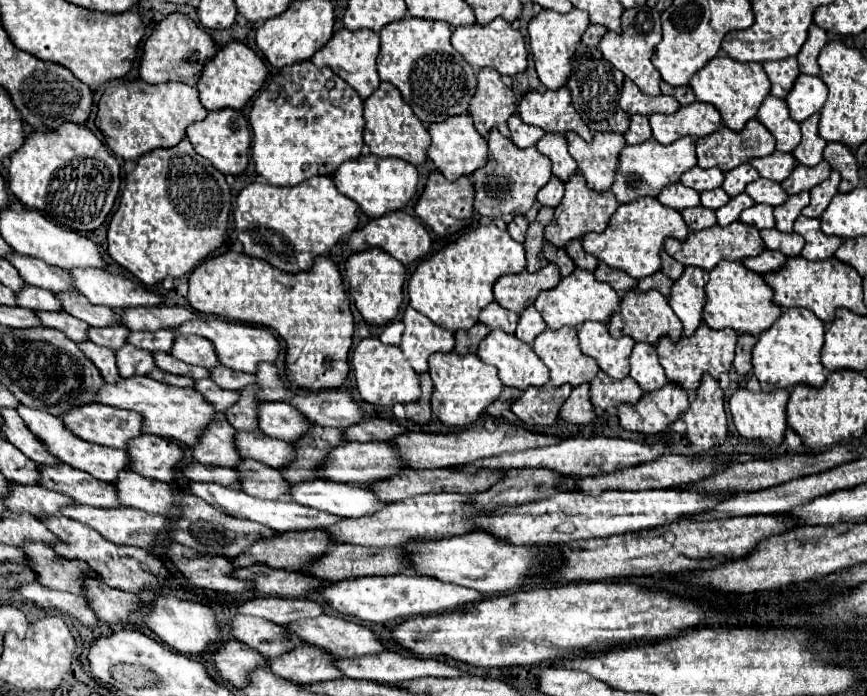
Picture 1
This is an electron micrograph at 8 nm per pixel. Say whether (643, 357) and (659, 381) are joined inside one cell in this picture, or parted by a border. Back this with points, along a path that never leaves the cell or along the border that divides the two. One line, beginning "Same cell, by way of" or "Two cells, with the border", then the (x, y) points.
Same cell, by way of (659, 380)

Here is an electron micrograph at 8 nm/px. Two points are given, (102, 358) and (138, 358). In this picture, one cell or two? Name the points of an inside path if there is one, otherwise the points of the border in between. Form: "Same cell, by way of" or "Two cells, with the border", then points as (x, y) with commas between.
Two cells, with the border (114, 352), (114, 358), (116, 359), (118, 374), (122, 378)

